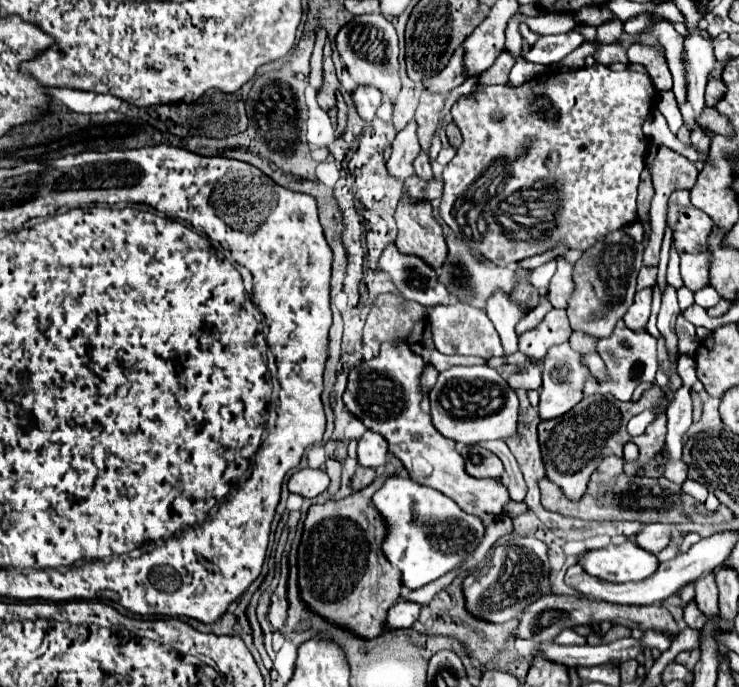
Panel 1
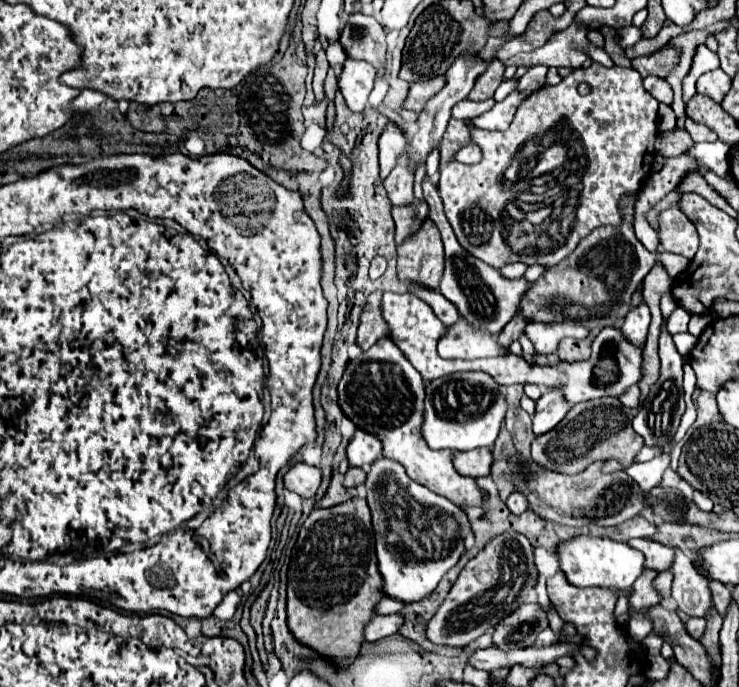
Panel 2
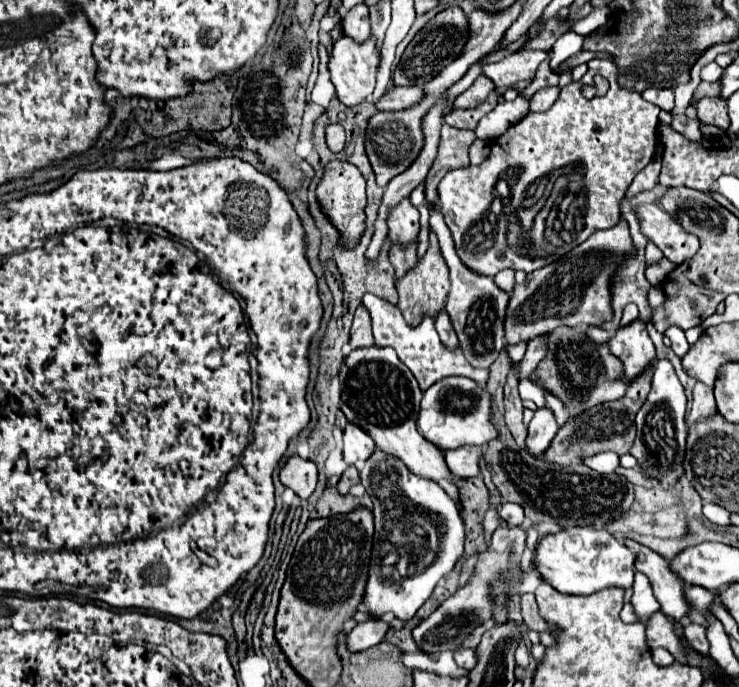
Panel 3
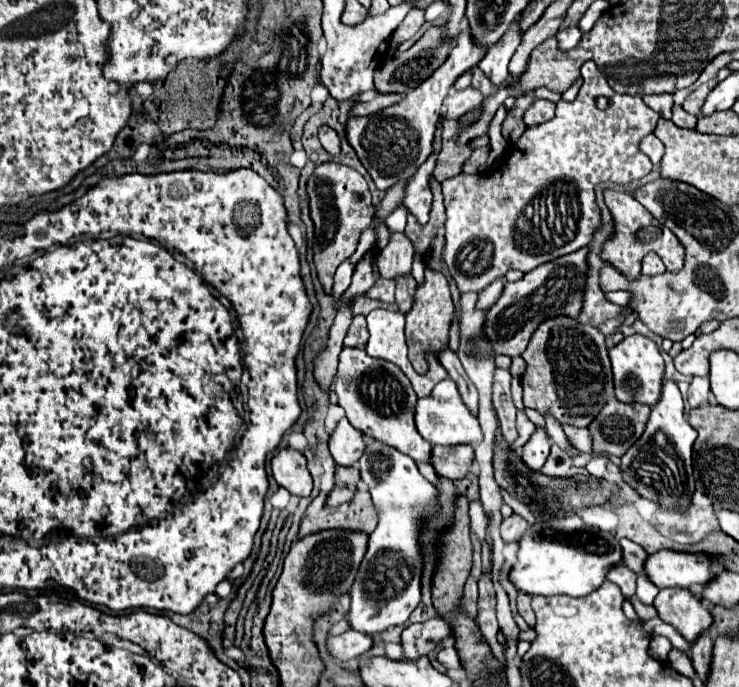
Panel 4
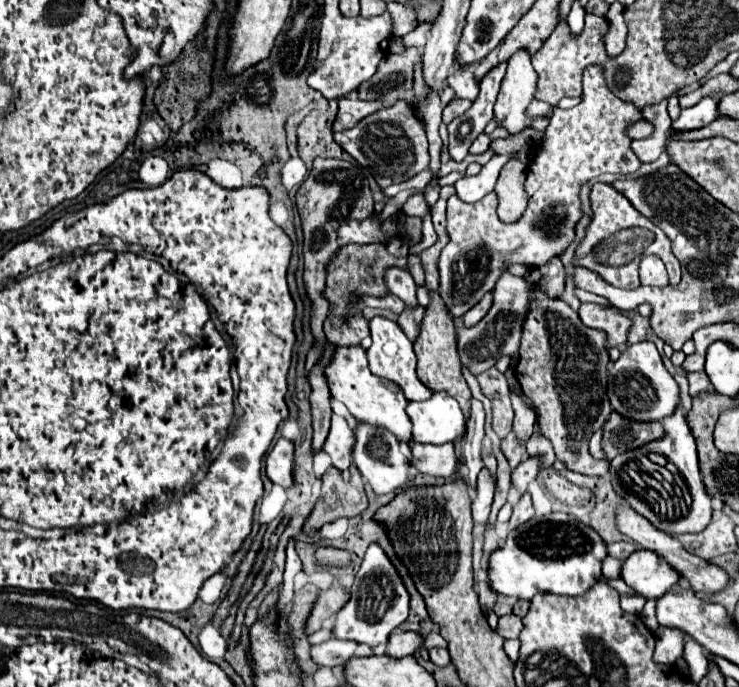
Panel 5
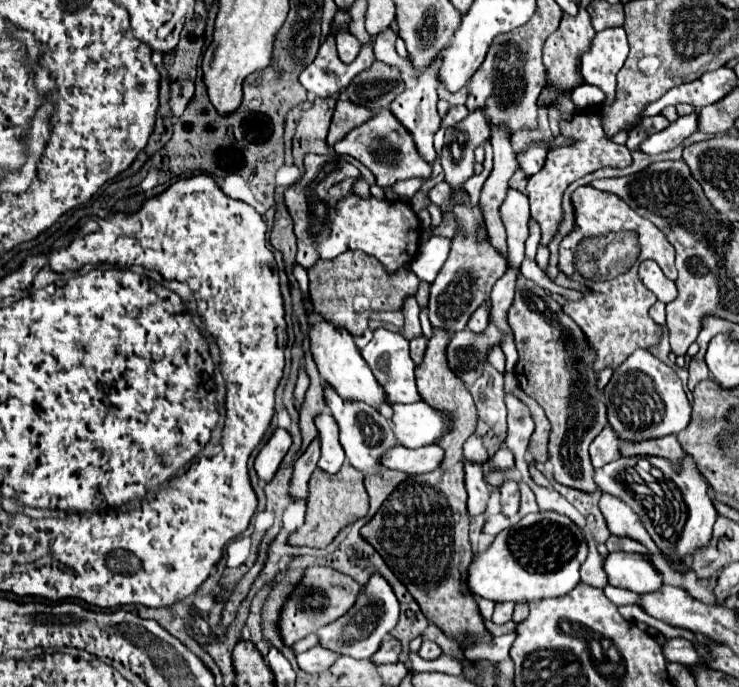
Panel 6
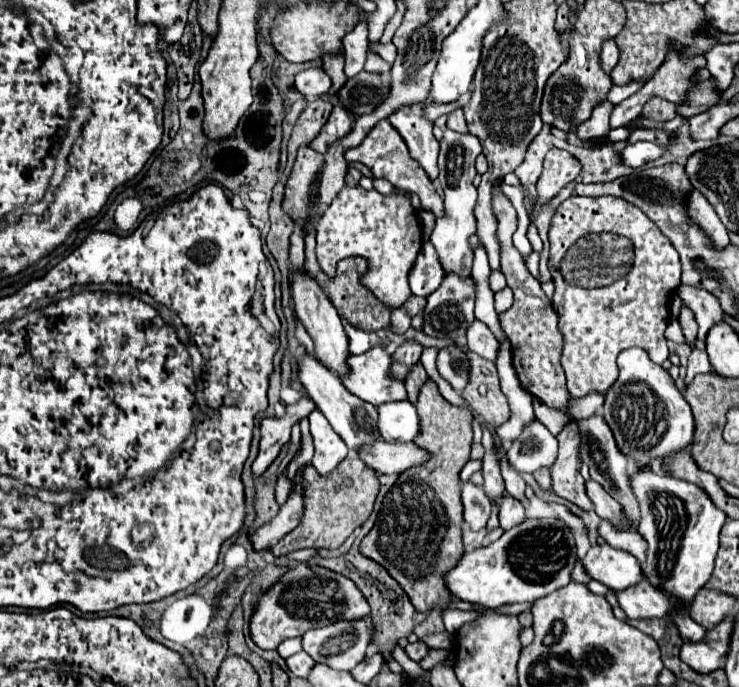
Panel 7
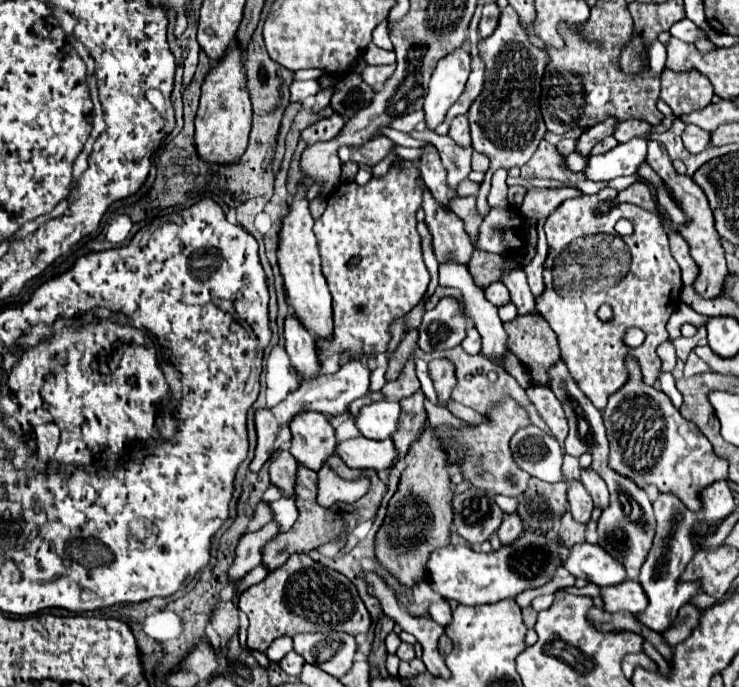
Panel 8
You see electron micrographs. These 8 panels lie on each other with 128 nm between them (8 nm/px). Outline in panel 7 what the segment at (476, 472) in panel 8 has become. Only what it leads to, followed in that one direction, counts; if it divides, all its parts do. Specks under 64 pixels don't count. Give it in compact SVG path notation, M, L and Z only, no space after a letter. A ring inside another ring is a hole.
M502 458L500 460L500 464L502 464L502 476L504 476L504 484L506 484L506 490L514 496L514 498L518 498L524 506L528 506L530 502L528 502L528 498L524 496L524 488L526 488L526 482L522 480L522 476L508 464L508 460L506 458Z

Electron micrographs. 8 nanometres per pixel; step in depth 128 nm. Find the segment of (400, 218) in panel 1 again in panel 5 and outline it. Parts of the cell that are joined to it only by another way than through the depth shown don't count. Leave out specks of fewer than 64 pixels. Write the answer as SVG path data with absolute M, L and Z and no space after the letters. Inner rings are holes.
M430 290L430 304L426 306L426 314L420 322L420 330L414 340L414 352L418 358L418 378L434 392L438 392L438 390L452 392L452 396L458 400L458 404L466 412L466 408L470 406L468 400L472 394L460 372L460 358L456 352L456 332L454 332L452 316L450 316L446 304L442 302L442 296L438 290Z

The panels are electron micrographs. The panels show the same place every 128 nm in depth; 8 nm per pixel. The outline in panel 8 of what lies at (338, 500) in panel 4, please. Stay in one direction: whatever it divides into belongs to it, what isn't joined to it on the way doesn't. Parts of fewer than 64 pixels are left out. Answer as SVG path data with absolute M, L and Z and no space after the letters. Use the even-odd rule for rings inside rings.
M330 456L330 468L334 468L334 472L344 478L344 480L358 480L360 476L366 476L370 480L370 488L368 492L356 500L354 504L348 506L348 510L332 510L332 508L324 508L318 504L316 500L316 494L318 494L318 474L302 464L298 464L298 472L296 472L296 506L298 506L298 520L294 522L294 526L284 532L284 534L278 534L274 540L270 540L270 544L266 544L266 548L262 550L262 564L268 566L268 570L274 570L278 566L282 566L290 554L294 552L310 552L314 548L318 548L320 544L326 544L326 542L332 542L332 540L338 540L340 534L350 534L354 530L354 526L358 522L364 522L364 520L370 520L374 518L378 506L380 506L380 500L382 496L386 494L386 484L378 478L378 474L374 470L354 470L354 468L348 468L344 460L340 460L340 456Z

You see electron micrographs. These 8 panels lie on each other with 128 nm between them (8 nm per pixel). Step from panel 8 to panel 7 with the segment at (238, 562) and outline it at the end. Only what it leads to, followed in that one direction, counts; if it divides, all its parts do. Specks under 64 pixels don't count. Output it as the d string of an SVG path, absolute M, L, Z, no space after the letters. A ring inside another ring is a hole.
M300 466L294 476L294 486L286 498L286 502L280 506L280 512L264 526L260 526L252 536L254 550L268 548L270 542L278 542L284 534L294 530L302 518L304 512L304 468Z

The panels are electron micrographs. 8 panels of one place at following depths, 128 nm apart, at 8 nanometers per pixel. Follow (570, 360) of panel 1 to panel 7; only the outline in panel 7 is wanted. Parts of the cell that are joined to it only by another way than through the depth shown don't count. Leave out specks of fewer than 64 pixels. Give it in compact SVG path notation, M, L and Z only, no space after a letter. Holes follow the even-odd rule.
M502 496L500 500L500 526L504 530L520 524L524 520L524 506L514 496Z

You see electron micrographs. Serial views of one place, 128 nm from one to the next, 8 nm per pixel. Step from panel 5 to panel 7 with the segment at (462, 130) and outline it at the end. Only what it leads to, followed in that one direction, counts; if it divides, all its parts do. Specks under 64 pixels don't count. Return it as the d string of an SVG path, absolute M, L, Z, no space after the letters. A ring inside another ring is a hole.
M444 130L444 136L440 140L440 184L444 188L444 216L436 220L434 230L430 232L430 242L436 246L440 262L446 272L458 272L460 276L468 276L472 268L472 246L470 236L476 232L476 218L474 218L474 206L476 206L476 188L472 186L472 180L476 176L474 160L482 152L478 136L472 136L470 132L460 134L452 130Z

